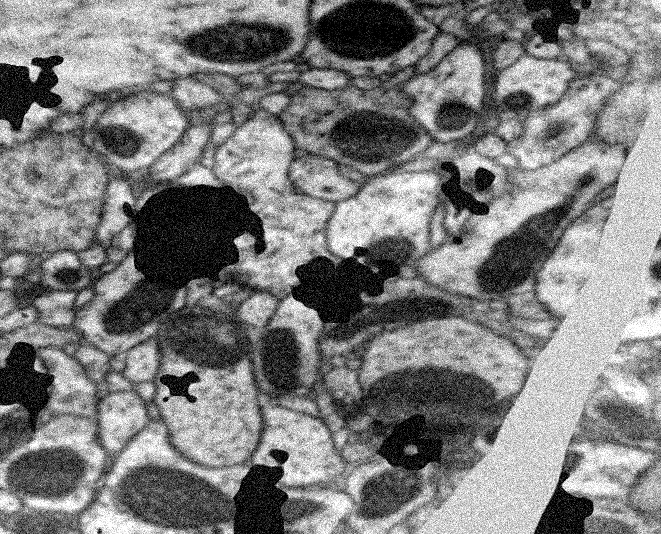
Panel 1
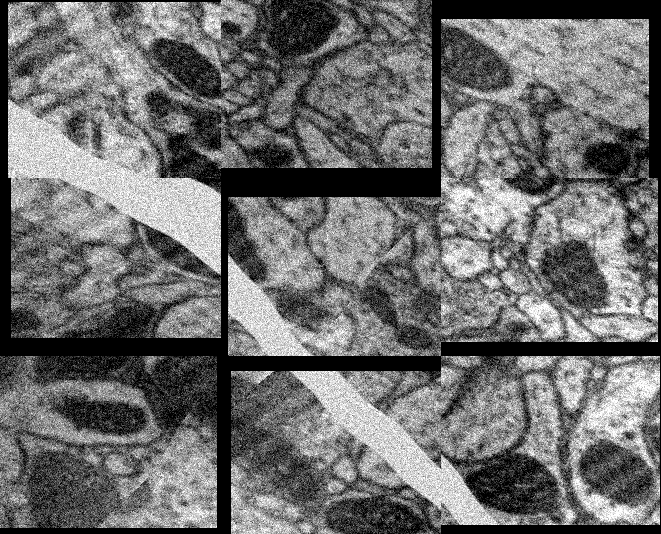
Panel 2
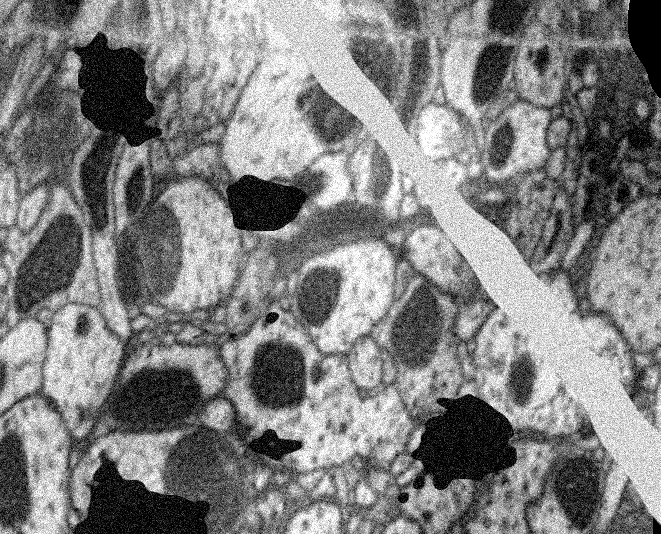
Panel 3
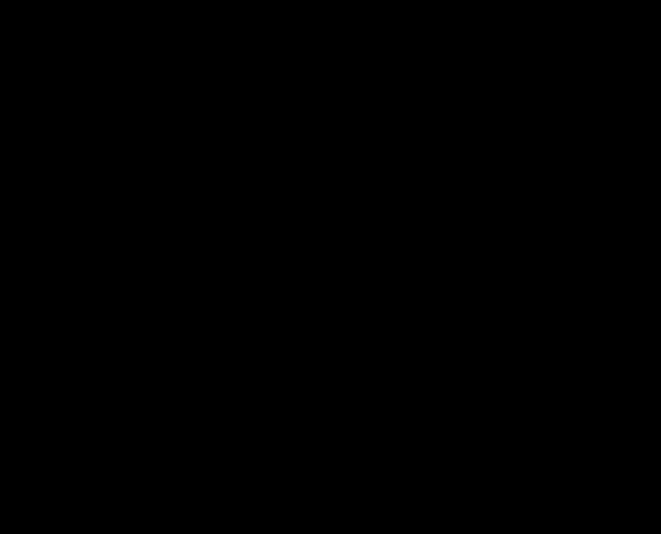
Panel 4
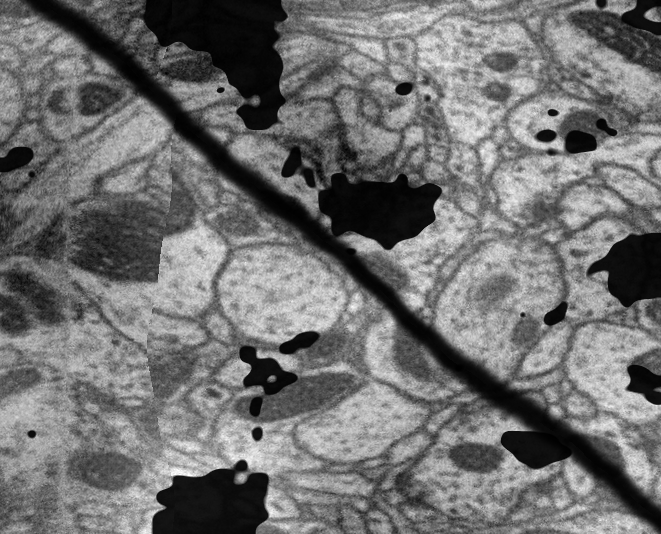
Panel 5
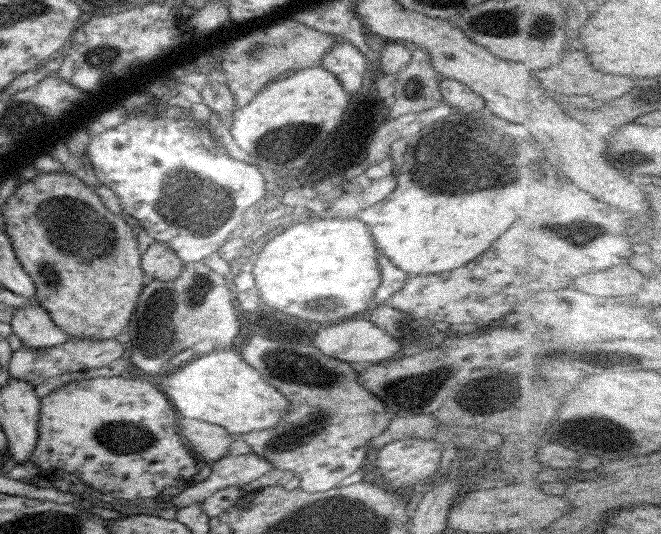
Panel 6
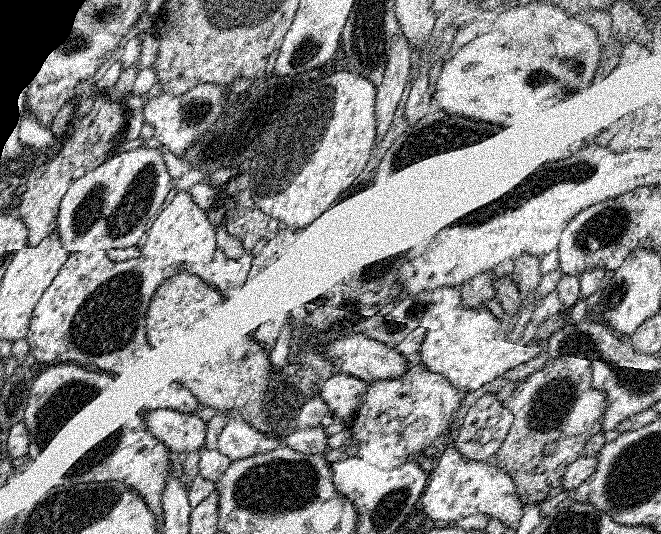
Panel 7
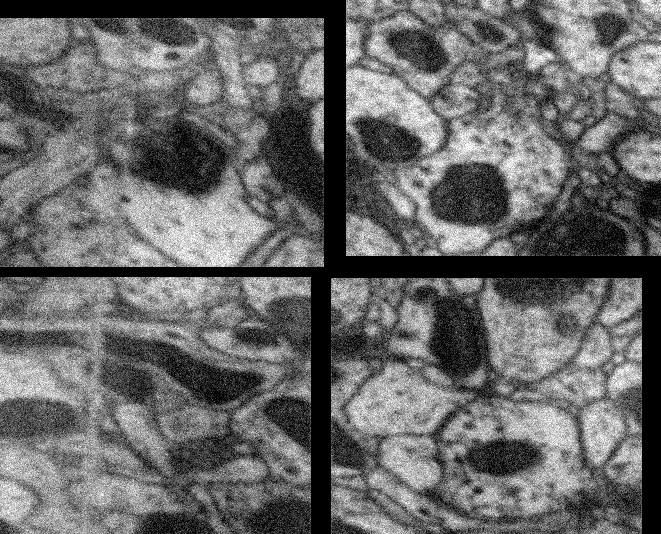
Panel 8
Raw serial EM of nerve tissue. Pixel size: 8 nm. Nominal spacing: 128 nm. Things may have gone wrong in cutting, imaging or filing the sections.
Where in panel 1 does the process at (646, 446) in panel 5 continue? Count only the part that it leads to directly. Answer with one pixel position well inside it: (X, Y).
(71, 393)

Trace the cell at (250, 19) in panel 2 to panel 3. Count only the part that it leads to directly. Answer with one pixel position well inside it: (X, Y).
(514, 150)

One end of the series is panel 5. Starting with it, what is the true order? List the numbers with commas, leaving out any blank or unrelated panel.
5, 6, 8, 3, 1, 7, 2

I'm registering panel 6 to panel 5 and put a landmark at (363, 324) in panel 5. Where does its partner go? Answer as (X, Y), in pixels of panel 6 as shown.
(233, 293)

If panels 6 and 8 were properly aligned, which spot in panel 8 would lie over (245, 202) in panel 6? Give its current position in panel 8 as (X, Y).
(421, 197)

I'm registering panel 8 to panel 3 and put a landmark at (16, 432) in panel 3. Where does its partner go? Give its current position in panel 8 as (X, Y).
(471, 453)

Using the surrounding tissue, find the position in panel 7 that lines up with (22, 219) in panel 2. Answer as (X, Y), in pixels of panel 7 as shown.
(521, 11)

